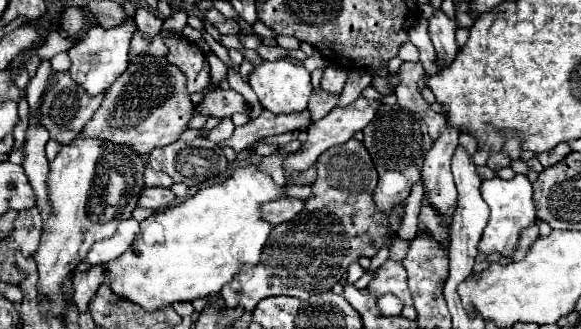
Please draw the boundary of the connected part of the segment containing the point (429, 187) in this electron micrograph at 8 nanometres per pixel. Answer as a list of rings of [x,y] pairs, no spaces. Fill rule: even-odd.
[[[447,125],[441,131],[439,139],[433,143],[421,167],[425,195],[427,199],[431,199],[431,205],[437,211],[443,211],[445,215],[453,215],[457,203],[457,189],[451,175],[451,157],[457,149],[457,137],[459,131]]]

